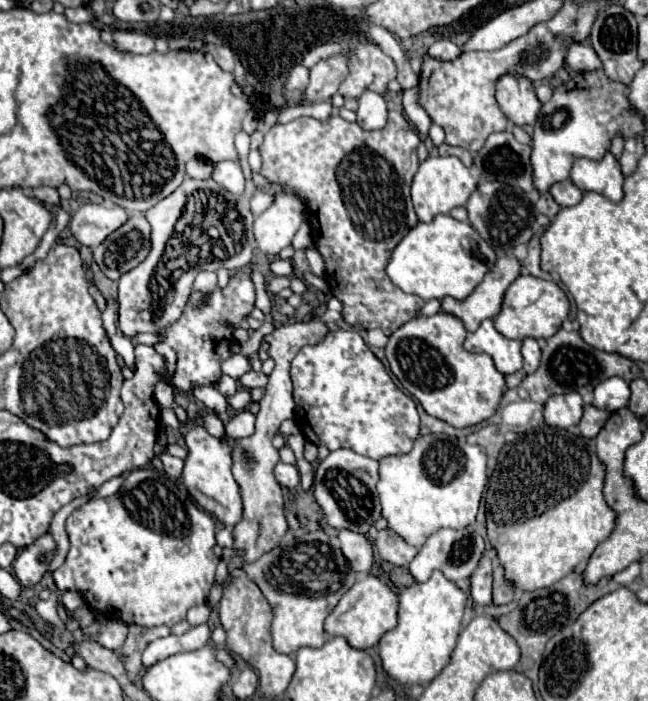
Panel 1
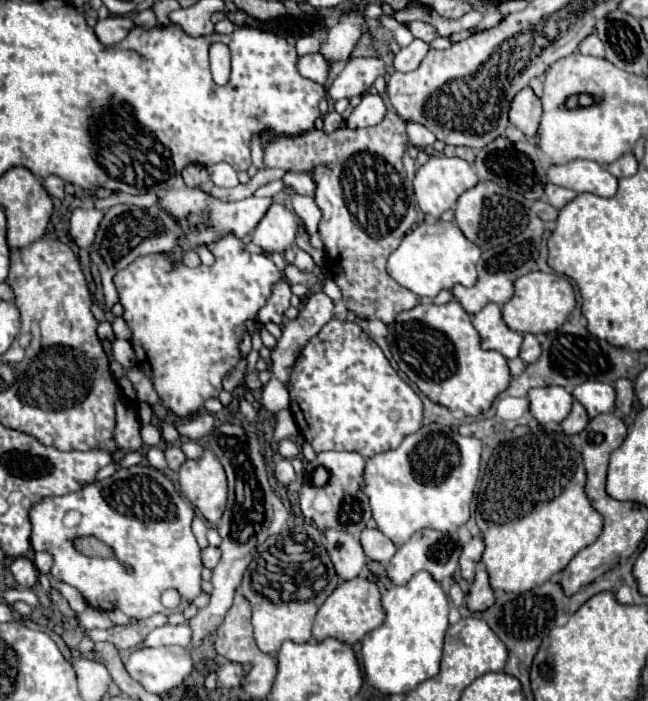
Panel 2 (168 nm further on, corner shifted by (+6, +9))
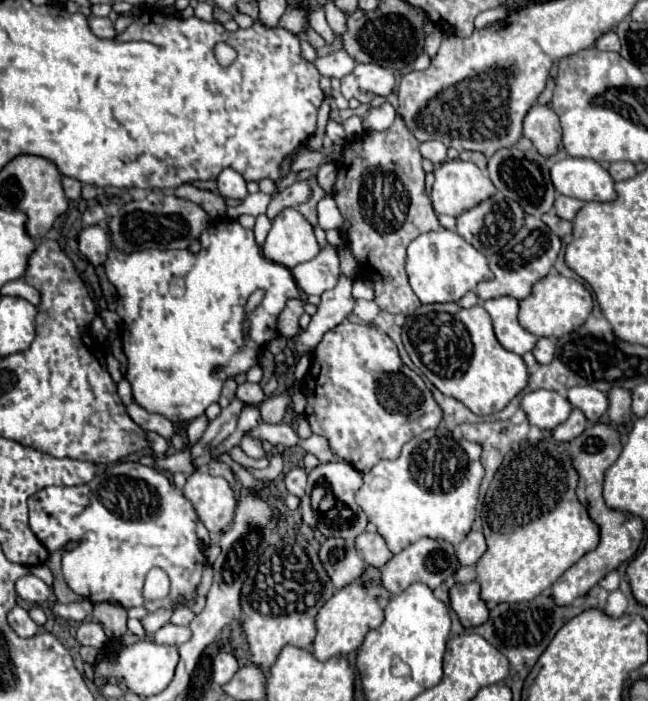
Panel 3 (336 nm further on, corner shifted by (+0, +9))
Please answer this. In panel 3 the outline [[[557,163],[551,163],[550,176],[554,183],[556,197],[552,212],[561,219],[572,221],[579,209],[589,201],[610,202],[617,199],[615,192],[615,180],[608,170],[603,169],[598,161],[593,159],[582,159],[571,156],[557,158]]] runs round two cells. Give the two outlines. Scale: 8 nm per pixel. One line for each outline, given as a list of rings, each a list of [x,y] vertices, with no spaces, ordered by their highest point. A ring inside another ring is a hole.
[[[571,156],[551,163],[550,176],[556,192],[583,202],[610,202],[617,199],[615,180],[598,161]]]
[[[556,192],[552,212],[554,212],[558,217],[561,217],[561,219],[573,222],[573,218],[575,218],[575,215],[577,215],[577,212],[579,212],[579,209],[581,209],[583,205],[585,205],[585,202],[581,199],[568,197],[568,195]]]

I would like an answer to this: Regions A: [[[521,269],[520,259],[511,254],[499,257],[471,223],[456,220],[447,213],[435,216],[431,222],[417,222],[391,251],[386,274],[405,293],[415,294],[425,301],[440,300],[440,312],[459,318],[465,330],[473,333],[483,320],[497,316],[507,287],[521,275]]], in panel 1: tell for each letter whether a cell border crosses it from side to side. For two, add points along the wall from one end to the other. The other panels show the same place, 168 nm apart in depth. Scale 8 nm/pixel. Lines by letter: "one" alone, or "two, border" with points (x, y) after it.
A: two, border (498, 256), (494, 265), (465, 297), (456, 299), (445, 296), (440, 301)

